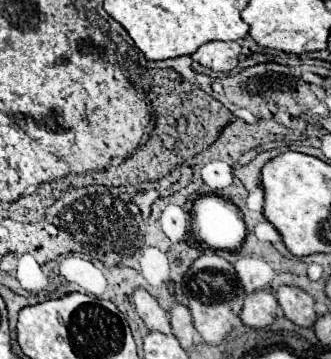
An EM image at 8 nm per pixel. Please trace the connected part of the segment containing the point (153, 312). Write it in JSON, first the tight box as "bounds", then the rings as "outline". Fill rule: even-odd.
{"bounds":[134,288,170,334],"outline":[[[136,288],[134,290],[134,304],[136,304],[138,316],[144,320],[148,330],[158,330],[164,334],[170,332],[168,312],[160,308],[160,304],[156,302],[156,298],[152,294],[148,294],[144,288]]]}

